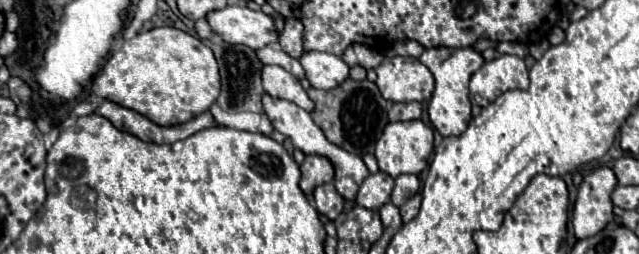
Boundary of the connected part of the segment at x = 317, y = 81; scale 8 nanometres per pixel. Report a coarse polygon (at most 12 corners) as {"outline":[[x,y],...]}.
{"outline":[[327,52],[301,56],[313,88],[331,90],[349,78],[343,58]]}

